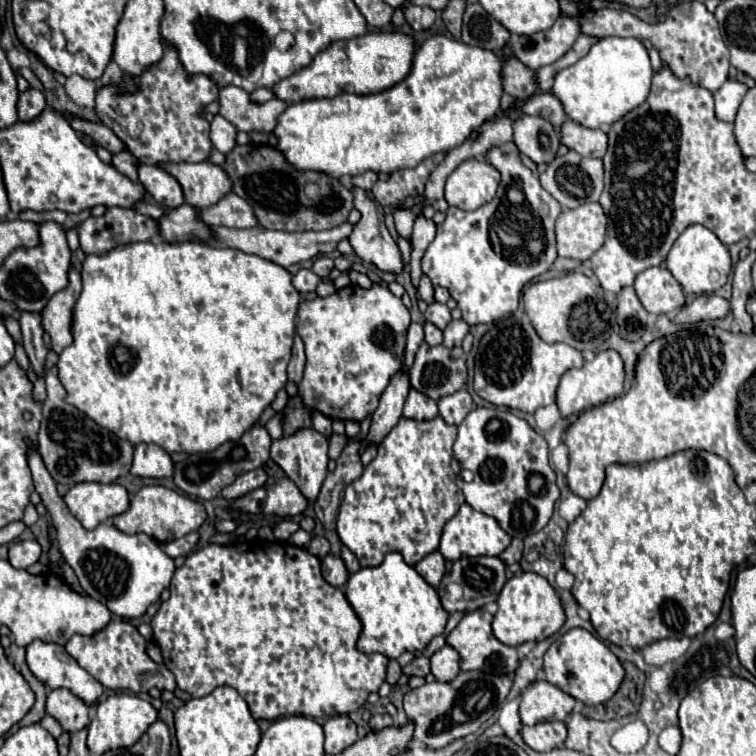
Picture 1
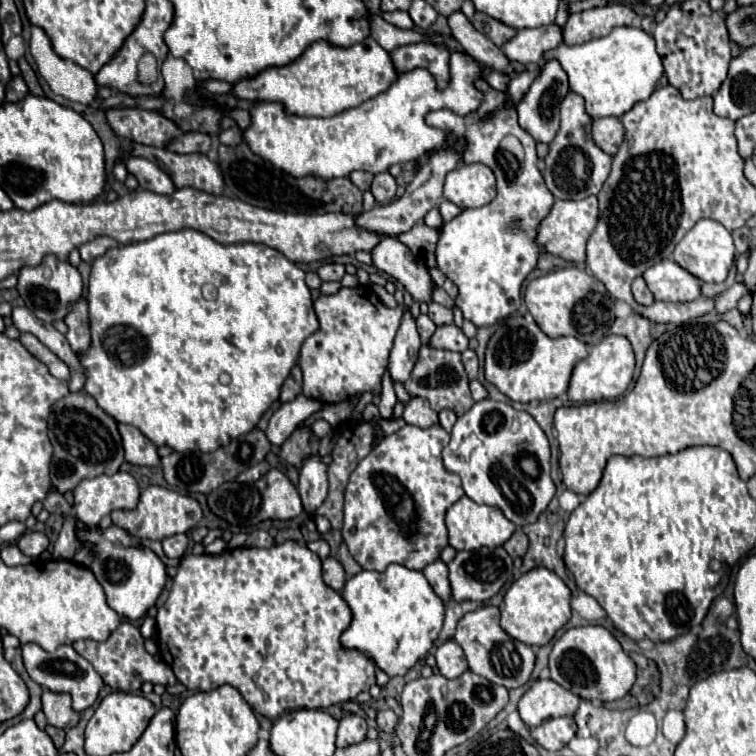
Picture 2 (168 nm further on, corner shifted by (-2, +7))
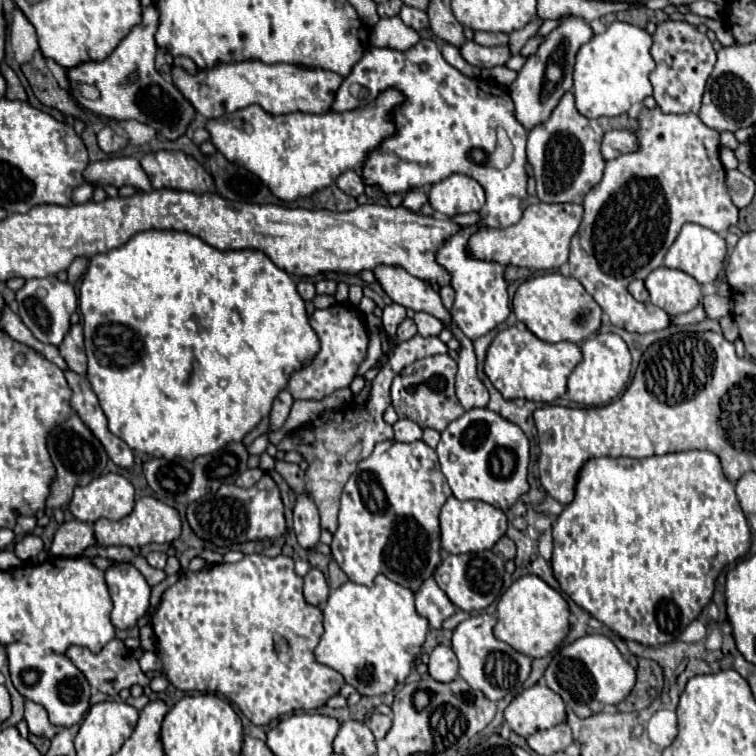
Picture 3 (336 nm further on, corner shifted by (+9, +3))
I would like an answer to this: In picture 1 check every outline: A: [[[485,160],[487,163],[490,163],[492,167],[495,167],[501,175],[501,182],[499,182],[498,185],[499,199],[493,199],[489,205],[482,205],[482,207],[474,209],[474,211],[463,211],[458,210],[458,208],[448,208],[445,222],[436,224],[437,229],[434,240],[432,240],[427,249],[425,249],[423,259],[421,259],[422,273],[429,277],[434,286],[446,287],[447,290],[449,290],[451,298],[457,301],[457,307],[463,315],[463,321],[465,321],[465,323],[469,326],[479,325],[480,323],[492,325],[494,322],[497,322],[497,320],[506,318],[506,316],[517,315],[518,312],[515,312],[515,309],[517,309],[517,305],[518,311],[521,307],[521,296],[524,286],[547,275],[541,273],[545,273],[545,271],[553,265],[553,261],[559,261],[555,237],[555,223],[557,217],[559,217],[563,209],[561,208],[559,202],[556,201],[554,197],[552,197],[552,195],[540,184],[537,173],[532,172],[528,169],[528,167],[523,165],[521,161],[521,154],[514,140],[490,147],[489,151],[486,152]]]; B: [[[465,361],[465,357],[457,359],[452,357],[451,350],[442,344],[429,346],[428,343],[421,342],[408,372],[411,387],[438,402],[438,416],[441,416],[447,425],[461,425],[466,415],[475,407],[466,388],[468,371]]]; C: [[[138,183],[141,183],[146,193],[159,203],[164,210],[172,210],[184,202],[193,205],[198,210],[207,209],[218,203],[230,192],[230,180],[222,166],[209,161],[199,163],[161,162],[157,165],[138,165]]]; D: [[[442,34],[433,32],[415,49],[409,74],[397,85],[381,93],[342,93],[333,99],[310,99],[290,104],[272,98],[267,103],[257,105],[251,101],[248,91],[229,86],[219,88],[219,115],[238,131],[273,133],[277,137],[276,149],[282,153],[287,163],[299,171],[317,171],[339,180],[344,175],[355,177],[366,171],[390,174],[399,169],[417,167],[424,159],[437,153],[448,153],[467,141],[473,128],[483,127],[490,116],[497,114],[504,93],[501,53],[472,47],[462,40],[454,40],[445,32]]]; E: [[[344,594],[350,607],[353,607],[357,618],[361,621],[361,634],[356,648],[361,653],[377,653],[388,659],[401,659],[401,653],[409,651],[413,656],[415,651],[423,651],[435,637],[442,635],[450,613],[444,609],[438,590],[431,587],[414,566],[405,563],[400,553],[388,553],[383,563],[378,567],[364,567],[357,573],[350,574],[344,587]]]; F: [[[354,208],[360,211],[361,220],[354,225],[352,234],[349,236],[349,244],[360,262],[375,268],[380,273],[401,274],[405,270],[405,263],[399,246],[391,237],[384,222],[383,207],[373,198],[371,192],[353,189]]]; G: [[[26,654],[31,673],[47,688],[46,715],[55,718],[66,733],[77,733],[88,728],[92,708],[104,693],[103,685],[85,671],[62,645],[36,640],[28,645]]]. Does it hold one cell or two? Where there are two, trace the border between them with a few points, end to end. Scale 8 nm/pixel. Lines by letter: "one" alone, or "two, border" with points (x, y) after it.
A: one
B: two, border (465, 386), (450, 394), (446, 394), (438, 402)
C: two, border (156, 166), (166, 170), (176, 180), (185, 201)
D: two, border (288, 104), (277, 116), (271, 130), (272, 132)
E: one
F: one
G: two, border (47, 690), (59, 687), (68, 688), (78, 698), (92, 707)

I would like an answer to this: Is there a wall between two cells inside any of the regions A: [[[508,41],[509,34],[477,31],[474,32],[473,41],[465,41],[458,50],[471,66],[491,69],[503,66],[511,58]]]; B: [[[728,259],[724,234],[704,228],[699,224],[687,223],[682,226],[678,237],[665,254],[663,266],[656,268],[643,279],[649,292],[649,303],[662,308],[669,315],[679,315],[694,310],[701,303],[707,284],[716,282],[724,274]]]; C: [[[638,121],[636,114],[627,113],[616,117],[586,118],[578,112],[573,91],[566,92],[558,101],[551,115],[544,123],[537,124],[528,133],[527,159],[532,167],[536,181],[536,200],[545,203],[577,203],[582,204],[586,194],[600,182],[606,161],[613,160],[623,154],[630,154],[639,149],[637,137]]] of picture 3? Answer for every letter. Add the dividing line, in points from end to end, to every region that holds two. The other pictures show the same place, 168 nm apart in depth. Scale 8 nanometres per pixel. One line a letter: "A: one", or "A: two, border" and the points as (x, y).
A: two, border (473, 41), (489, 46), (506, 45)
B: two, border (663, 266), (681, 269), (705, 286)
C: two, border (634, 133), (619, 128), (607, 131), (600, 141), (601, 156), (605, 161)

